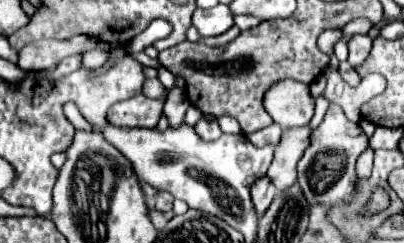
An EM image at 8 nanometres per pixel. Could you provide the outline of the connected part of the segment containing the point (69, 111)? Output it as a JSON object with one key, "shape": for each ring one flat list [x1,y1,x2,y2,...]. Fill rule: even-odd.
{"shape":[[72,102,64,106,64,114,66,114,66,118,72,122,72,126,74,126,76,130,92,130,92,124,88,124,88,122,84,120,84,116,78,112,78,108,76,108]]}

